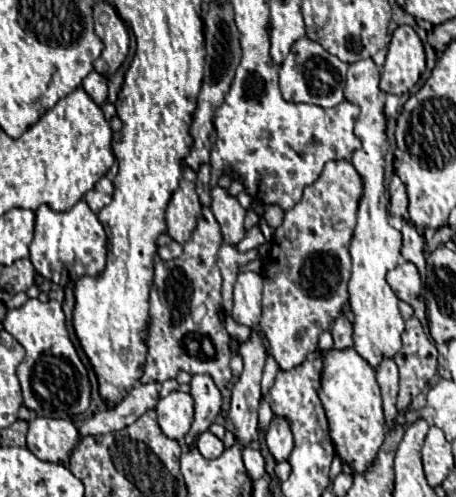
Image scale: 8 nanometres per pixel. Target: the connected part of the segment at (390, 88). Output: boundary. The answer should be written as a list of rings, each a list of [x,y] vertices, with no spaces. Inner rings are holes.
[[[399,26],[391,34],[387,60],[381,72],[381,90],[387,94],[405,94],[425,70],[425,52],[421,38],[411,26]]]

